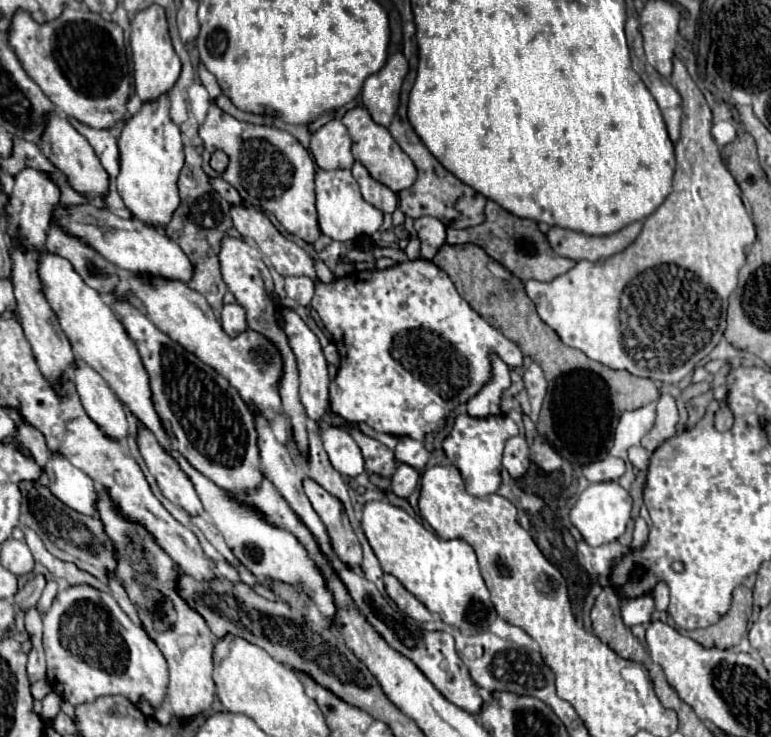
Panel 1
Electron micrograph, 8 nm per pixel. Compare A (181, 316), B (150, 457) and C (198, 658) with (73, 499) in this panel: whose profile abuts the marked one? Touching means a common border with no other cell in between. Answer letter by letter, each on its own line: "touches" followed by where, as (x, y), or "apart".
A: apart
B: apart
C: touches (96, 502)

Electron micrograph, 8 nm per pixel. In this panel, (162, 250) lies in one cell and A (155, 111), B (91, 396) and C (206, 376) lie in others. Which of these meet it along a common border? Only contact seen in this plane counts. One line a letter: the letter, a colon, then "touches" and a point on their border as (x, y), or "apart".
A: touches (146, 223)
B: apart
C: apart

